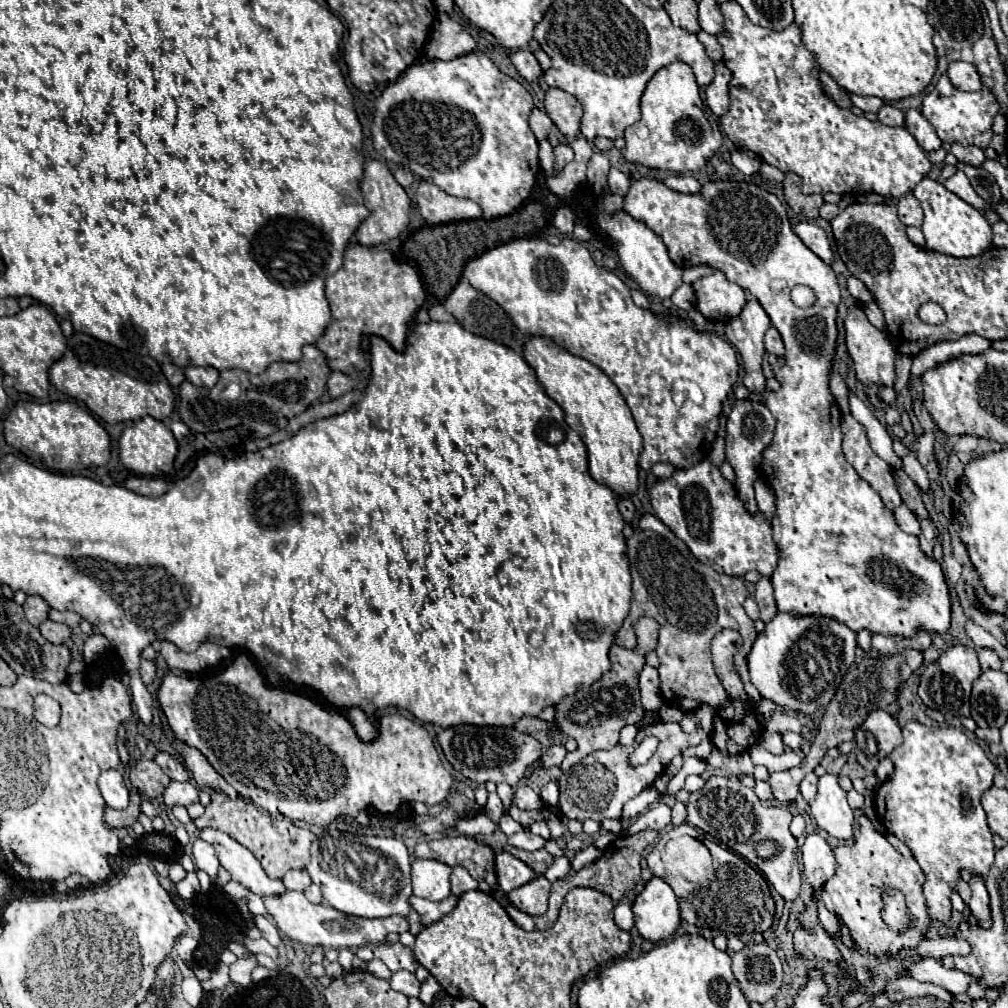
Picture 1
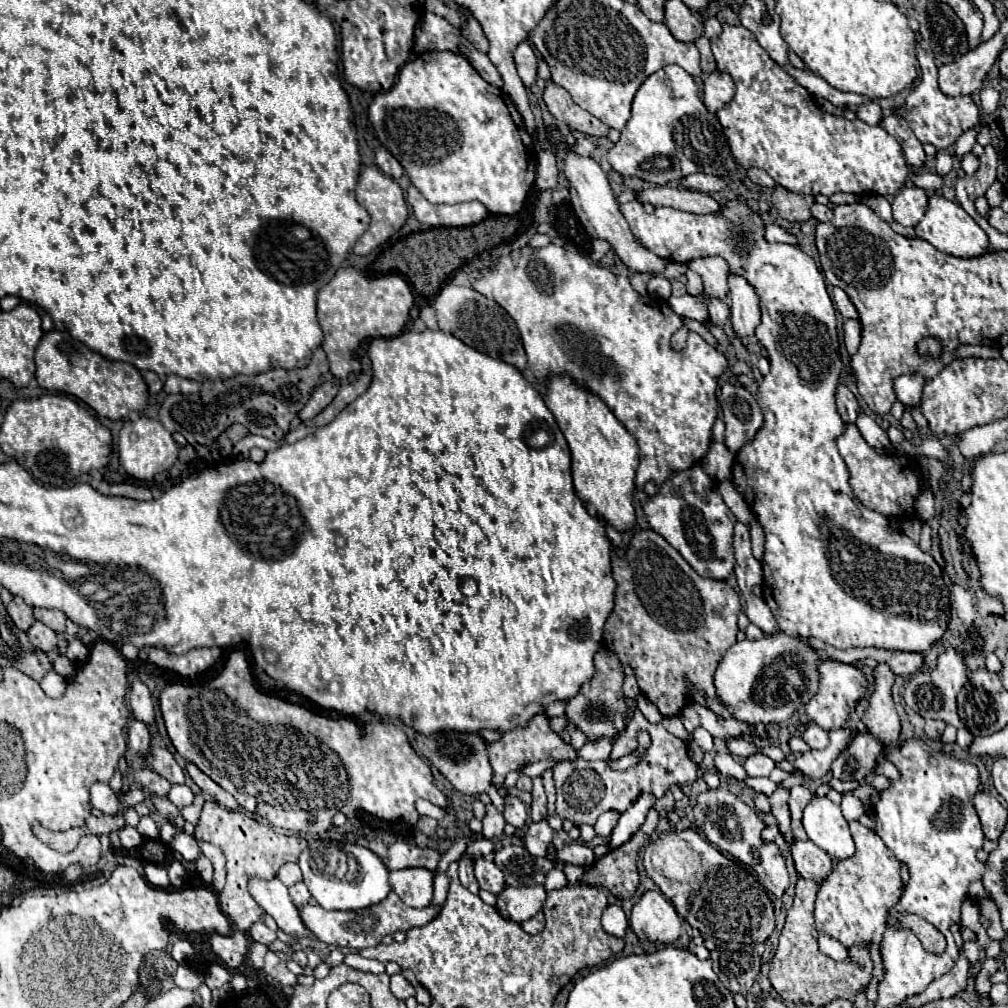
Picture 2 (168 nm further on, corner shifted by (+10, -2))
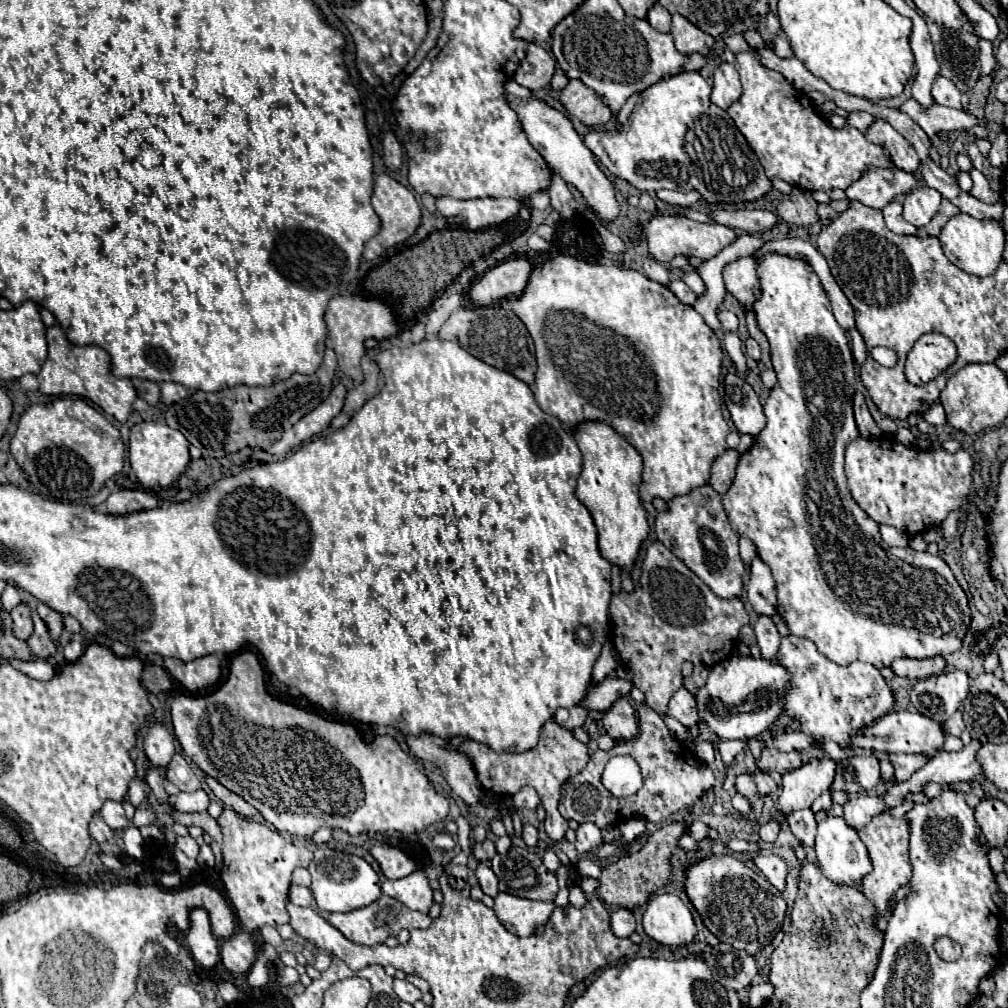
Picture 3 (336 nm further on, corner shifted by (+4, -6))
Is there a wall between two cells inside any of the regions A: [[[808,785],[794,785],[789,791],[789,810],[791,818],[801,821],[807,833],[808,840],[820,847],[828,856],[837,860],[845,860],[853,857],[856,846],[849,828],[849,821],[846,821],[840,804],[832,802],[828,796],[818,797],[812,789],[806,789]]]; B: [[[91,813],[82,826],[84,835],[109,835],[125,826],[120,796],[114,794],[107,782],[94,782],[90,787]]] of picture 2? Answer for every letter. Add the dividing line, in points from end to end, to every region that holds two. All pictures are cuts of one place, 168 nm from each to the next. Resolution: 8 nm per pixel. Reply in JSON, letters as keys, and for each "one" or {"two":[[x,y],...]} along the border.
{"A":{"two":[[814,795],[803,809],[801,821]]},"B":{"two":[[91,808],[97,808],[110,815],[122,811]]}}

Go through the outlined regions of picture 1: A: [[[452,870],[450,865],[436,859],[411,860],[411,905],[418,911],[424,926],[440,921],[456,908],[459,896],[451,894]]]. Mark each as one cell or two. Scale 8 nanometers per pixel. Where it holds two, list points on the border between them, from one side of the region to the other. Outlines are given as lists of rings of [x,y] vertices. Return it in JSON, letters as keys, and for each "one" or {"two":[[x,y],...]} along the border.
{"A":{"two":[[450,894],[437,901],[413,896]]}}

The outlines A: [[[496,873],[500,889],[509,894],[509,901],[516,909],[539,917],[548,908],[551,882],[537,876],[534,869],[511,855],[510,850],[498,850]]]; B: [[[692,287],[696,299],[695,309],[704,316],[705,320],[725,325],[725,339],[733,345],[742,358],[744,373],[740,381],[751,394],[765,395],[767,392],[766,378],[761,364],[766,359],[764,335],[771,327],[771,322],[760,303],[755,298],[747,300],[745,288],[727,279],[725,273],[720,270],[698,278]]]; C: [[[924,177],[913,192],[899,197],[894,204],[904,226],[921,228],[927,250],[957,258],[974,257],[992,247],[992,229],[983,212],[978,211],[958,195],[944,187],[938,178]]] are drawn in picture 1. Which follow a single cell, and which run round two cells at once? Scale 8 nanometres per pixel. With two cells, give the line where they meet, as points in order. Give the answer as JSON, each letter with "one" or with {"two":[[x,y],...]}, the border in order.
{"A":{"two":[[537,876],[522,884],[508,893]]},"B":{"two":[[747,300],[736,316],[729,318],[723,323]]},"C":{"two":[[913,192],[912,194],[919,202],[922,210],[921,227]]}}

